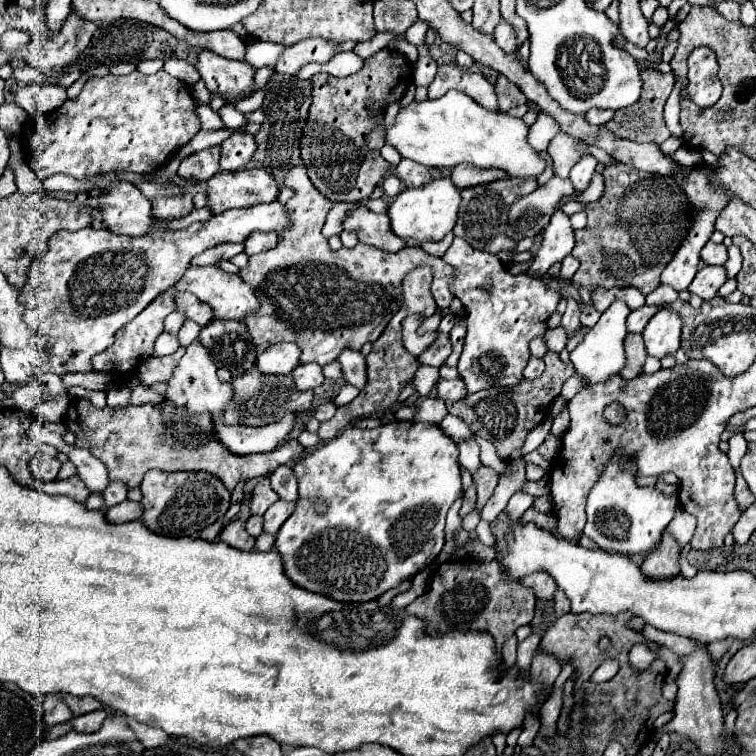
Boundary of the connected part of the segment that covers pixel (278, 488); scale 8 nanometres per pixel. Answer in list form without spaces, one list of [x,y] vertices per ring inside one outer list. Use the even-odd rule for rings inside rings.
[[[279,466],[277,470],[273,470],[273,474],[269,474],[269,480],[271,480],[271,488],[279,494],[281,500],[295,502],[299,498],[297,478],[293,476],[289,466]]]

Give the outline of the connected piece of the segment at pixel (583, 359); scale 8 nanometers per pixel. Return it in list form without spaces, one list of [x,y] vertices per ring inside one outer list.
[[[613,302],[599,318],[599,322],[585,334],[583,342],[571,352],[571,362],[575,366],[575,372],[589,380],[589,386],[597,382],[605,382],[611,374],[619,374],[619,370],[625,366],[625,352],[623,352],[623,338],[627,334],[625,320],[629,316],[629,306],[625,302]]]

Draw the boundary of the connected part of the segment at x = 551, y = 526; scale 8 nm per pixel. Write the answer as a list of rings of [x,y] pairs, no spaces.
[[[529,508],[529,510],[523,514],[521,520],[523,520],[523,522],[531,520],[531,522],[535,522],[537,526],[541,526],[541,528],[557,534],[557,522],[555,522],[555,518],[553,518],[551,514],[541,514],[541,512],[537,512],[535,508]]]

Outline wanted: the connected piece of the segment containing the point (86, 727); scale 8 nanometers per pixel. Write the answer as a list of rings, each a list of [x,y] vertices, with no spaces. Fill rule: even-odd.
[[[95,710],[95,712],[89,712],[89,714],[83,714],[83,716],[77,716],[71,720],[71,726],[73,730],[77,732],[83,732],[83,734],[91,734],[91,732],[97,732],[101,728],[101,722],[107,718],[105,710]]]

